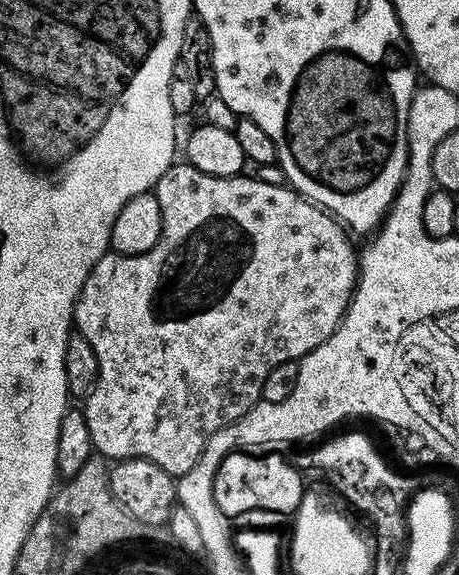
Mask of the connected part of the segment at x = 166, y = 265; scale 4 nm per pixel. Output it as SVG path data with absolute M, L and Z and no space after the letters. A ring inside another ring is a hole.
M171 164L164 176L160 176L156 187L162 213L160 240L156 240L156 244L152 244L152 248L148 248L148 252L143 254L107 252L94 265L88 280L84 280L84 288L74 306L73 321L77 333L82 334L88 344L92 344L92 352L96 352L98 361L98 379L84 399L88 432L92 432L95 451L107 460L152 460L152 464L160 464L164 472L175 476L188 472L188 468L192 468L192 464L200 460L204 444L216 432L220 432L220 428L238 422L258 403L264 379L268 377L268 372L272 372L272 368L285 362L298 362L305 354L324 344L324 340L328 340L332 332L336 332L340 320L350 307L350 299L354 297L360 265L359 251L354 251L347 227L333 214L303 198L289 185L277 186L274 182L261 182L258 178L246 178L247 176L208 176L189 164L178 165Z

